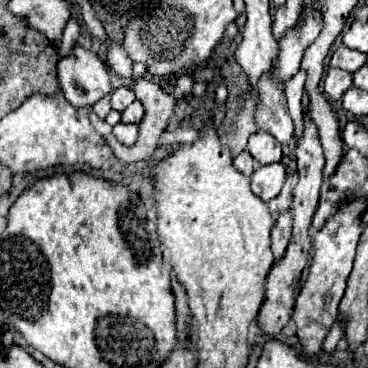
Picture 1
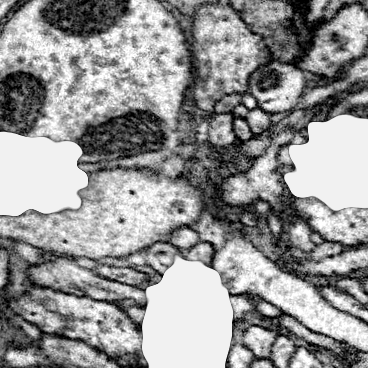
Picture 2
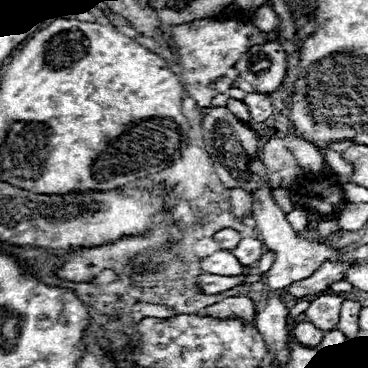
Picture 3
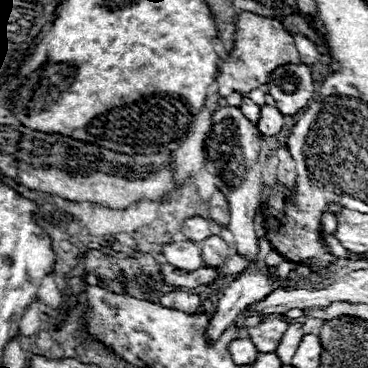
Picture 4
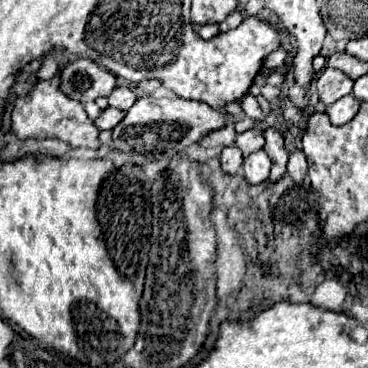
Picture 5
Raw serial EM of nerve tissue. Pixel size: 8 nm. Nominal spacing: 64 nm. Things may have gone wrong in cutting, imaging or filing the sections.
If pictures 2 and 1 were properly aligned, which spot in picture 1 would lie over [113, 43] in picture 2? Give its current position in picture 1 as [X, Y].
[52, 240]

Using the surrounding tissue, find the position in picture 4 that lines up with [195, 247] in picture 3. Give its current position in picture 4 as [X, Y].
[159, 231]

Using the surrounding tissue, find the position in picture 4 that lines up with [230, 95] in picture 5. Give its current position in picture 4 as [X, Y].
[267, 236]

